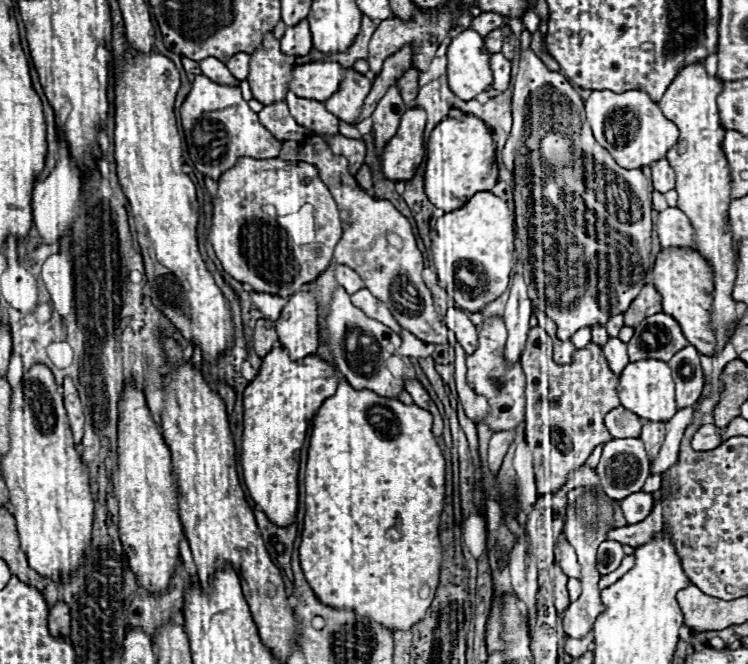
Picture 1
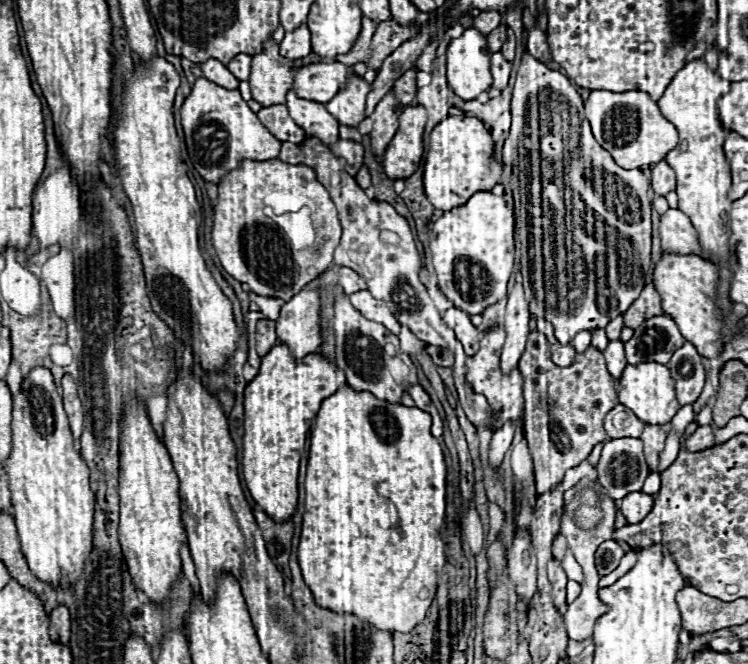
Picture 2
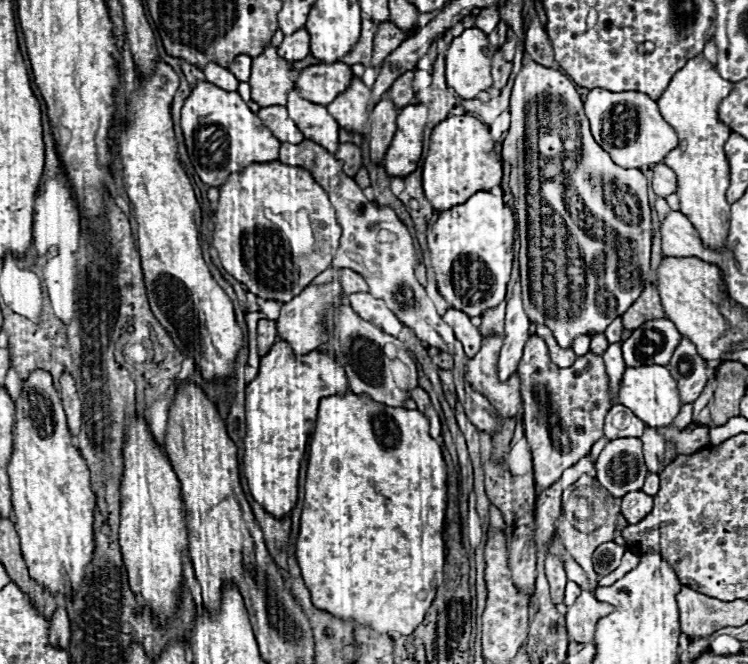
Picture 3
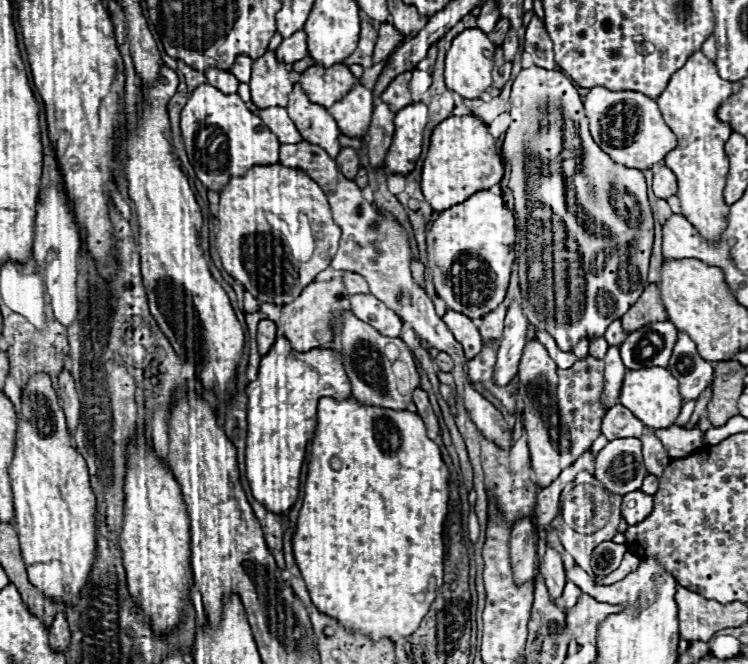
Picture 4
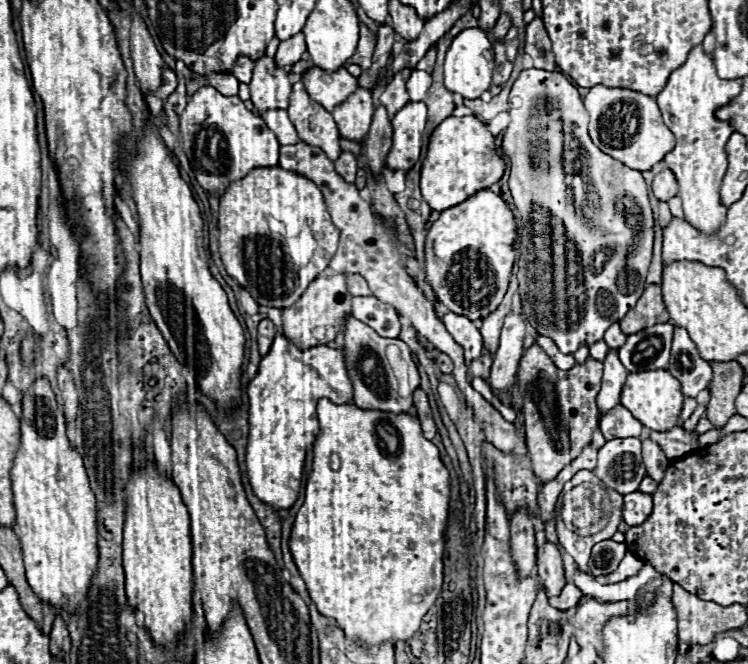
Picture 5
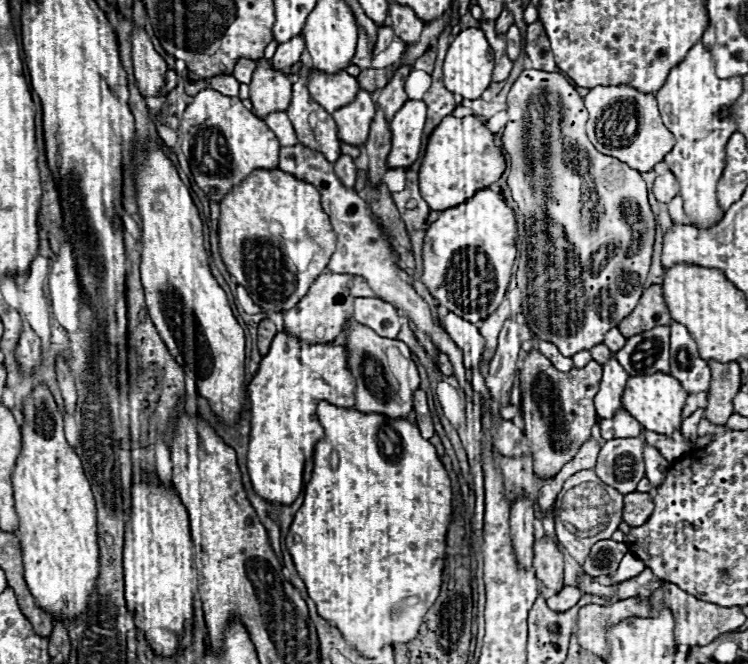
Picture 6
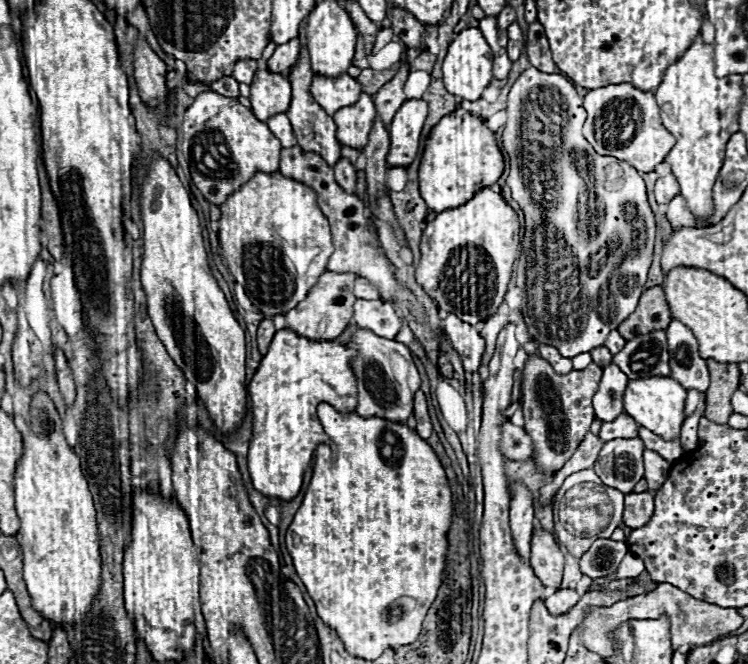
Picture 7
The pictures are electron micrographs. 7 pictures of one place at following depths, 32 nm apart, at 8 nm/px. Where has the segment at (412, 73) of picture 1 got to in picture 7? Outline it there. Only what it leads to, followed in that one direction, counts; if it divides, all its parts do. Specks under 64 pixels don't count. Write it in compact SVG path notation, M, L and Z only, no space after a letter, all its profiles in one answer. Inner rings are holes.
M402 66L396 76L386 82L374 96L374 104L376 104L376 112L380 114L380 120L384 126L390 124L390 120L394 118L396 110L406 102L406 94L402 92L402 86L408 78L408 66Z

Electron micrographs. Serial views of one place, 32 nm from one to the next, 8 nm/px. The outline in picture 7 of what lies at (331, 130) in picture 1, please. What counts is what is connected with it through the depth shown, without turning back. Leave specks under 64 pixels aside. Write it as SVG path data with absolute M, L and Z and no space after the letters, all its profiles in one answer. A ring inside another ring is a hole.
M308 16L302 20L302 24L298 28L300 54L288 76L290 84L292 84L292 102L290 102L290 108L286 110L286 116L290 118L298 146L306 148L306 152L318 152L322 156L322 160L326 160L326 164L334 166L340 160L340 144L336 140L336 124L334 124L332 116L328 116L310 94L310 84L312 84L314 72L310 70L310 58L308 58L308 48L306 48L306 26L308 26Z

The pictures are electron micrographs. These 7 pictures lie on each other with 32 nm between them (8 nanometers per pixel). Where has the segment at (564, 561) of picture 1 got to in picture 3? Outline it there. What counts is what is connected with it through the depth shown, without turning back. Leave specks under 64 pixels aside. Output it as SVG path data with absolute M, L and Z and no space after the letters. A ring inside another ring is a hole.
M570 560L570 562L564 566L564 569L569 581L573 581L577 583L581 589L585 589L585 585L587 585L587 577L585 577L585 572L579 564L576 564L574 560Z

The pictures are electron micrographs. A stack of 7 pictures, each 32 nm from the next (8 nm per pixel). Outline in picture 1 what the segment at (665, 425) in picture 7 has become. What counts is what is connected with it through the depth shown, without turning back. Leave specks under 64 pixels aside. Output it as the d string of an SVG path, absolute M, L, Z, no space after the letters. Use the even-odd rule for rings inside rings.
M640 360L630 362L618 382L618 396L620 404L630 412L638 414L642 420L658 420L668 422L676 414L676 400L674 400L674 380L670 376L670 368L666 362L660 360Z

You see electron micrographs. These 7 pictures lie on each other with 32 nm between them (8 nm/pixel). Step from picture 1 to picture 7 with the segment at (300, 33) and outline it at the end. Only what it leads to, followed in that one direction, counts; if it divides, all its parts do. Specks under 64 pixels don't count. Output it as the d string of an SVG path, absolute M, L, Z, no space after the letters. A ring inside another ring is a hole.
M298 38L290 40L288 44L278 46L274 50L274 54L268 58L268 70L270 72L278 72L278 74L286 74L294 66L294 62L298 58L298 52L300 52Z

